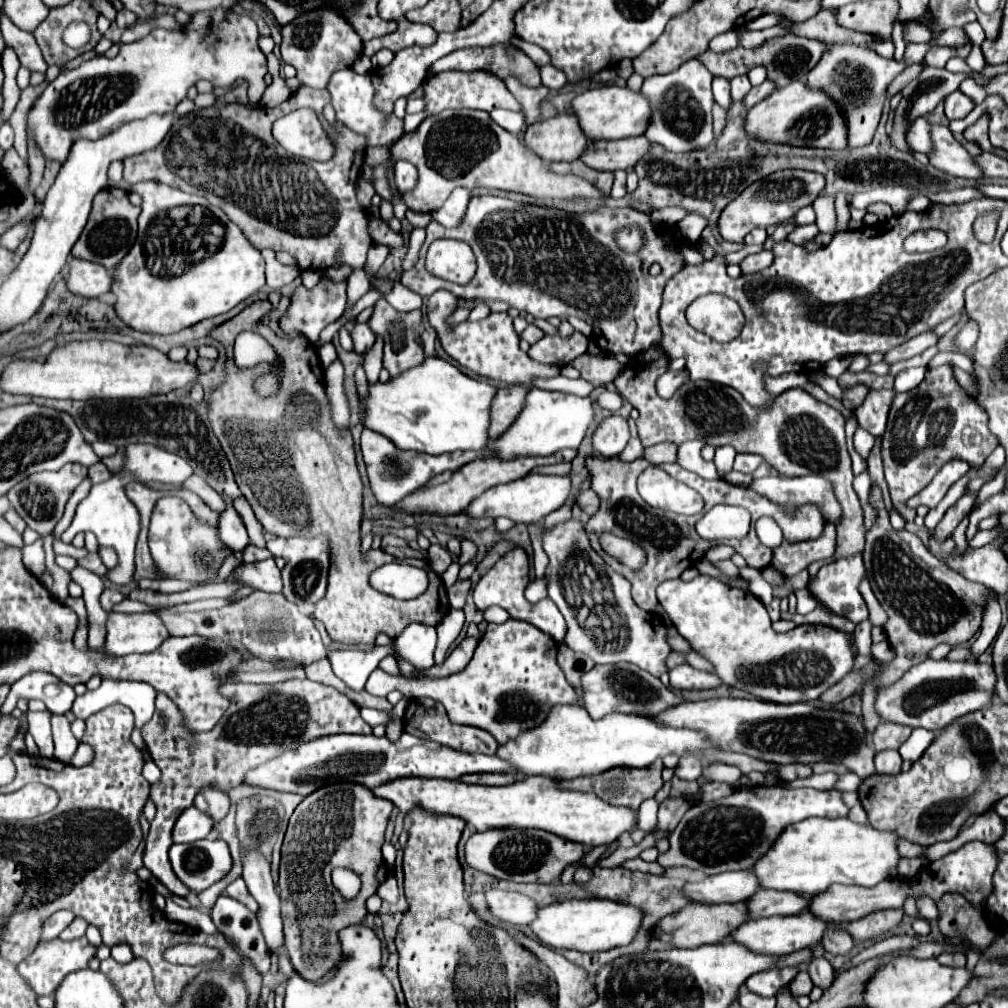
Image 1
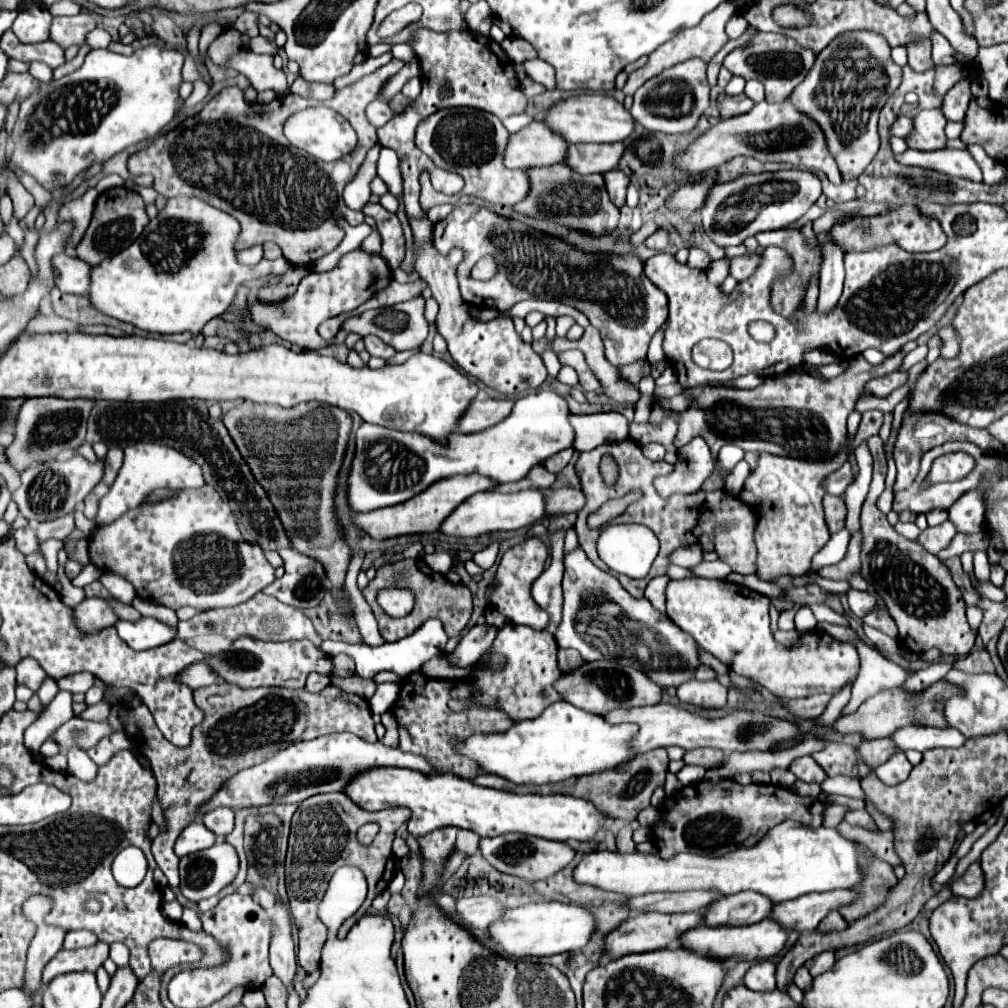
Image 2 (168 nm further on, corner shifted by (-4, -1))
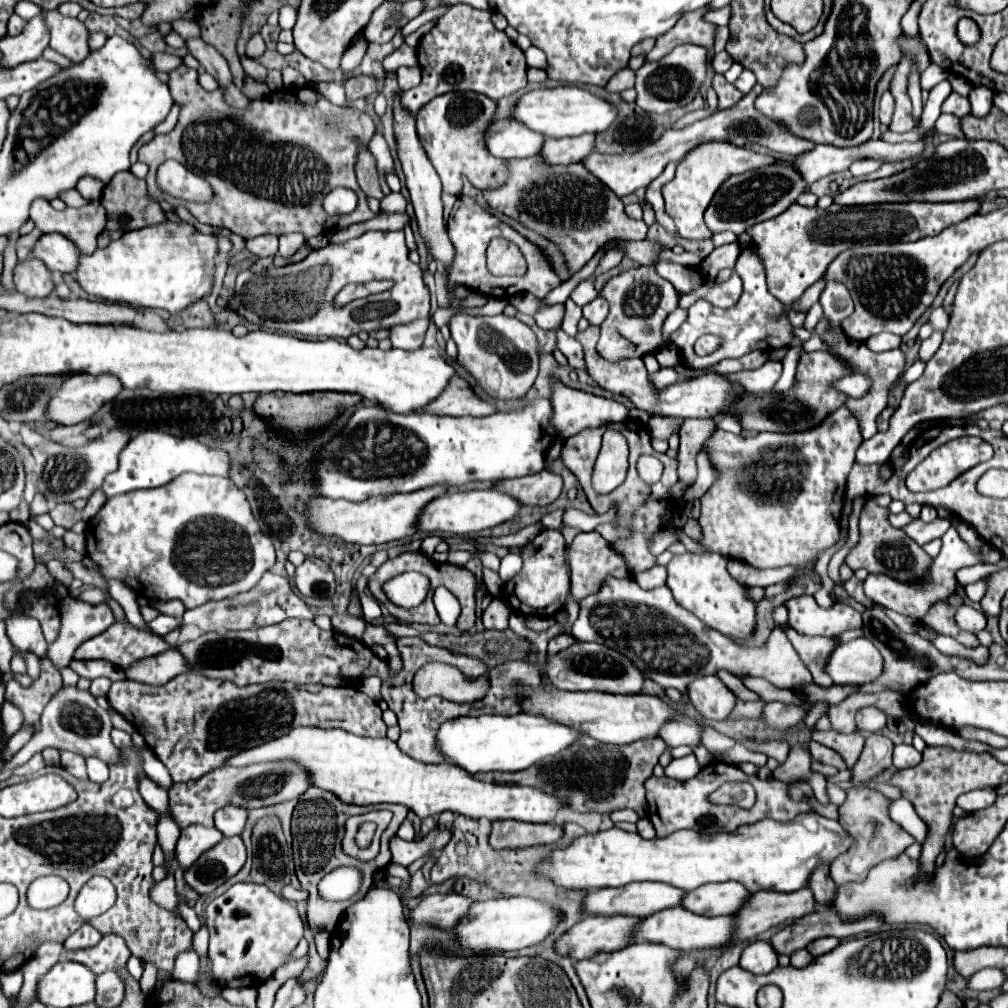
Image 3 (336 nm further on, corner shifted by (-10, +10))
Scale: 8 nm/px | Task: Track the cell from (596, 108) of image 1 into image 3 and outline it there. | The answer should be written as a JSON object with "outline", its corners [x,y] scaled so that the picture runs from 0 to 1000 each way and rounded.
{"outline":[[[553,85],[553,87],[535,87],[535,89],[527,89],[523,93],[519,93],[509,105],[507,105],[507,113],[505,117],[527,127],[529,131],[539,133],[541,137],[561,137],[561,135],[574,135],[580,131],[592,133],[604,127],[604,123],[610,119],[612,109],[584,93],[578,87],[572,85]]]}

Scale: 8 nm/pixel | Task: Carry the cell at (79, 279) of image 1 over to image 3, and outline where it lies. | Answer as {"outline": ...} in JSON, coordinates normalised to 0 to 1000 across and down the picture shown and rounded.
{"outline":[[[53,230],[41,232],[41,236],[33,244],[33,254],[43,258],[43,262],[51,270],[72,270],[76,266],[80,250],[64,234]]]}

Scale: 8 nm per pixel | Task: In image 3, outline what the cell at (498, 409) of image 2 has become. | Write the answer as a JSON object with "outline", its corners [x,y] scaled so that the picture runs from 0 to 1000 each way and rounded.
{"outline":[[[453,375],[447,377],[447,381],[443,381],[443,385],[428,401],[424,401],[424,405],[416,409],[439,413],[485,413],[491,409],[491,403],[473,395],[465,381]]]}

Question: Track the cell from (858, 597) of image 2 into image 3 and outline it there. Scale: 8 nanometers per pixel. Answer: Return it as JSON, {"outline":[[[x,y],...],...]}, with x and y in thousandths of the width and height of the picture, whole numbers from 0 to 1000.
{"outline":[[[941,524],[939,530],[934,534],[936,536],[936,544],[932,548],[930,554],[926,554],[924,558],[924,563],[920,567],[920,571],[916,575],[910,575],[908,579],[896,579],[888,573],[882,573],[882,571],[876,571],[876,569],[862,569],[860,575],[858,575],[858,589],[860,593],[864,593],[866,597],[870,599],[876,599],[892,609],[898,609],[902,613],[908,613],[908,615],[914,615],[918,611],[918,607],[941,593],[943,589],[949,587],[949,573],[947,573],[947,567],[955,562],[965,562],[965,560],[989,560],[993,556],[993,548],[989,544],[985,544],[983,540],[977,540],[971,548],[965,548],[949,530],[947,524]]]}

